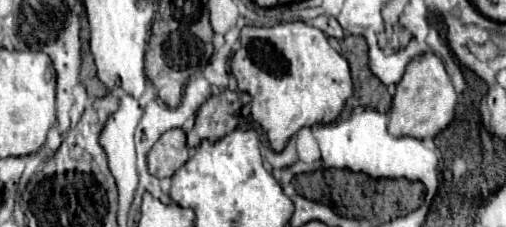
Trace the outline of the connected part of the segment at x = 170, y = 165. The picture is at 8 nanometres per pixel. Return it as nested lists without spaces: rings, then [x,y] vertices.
[[[180,128],[164,132],[148,152],[148,170],[156,178],[172,176],[188,160],[186,134]]]

